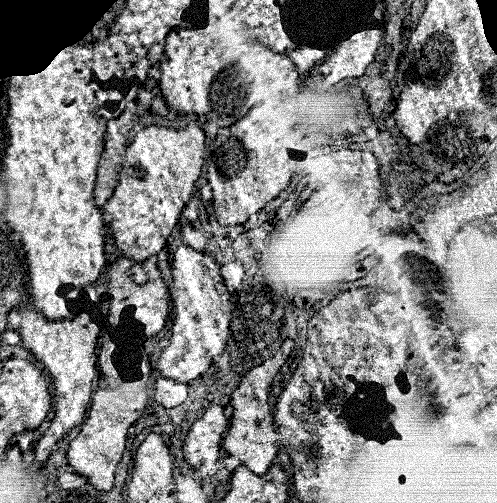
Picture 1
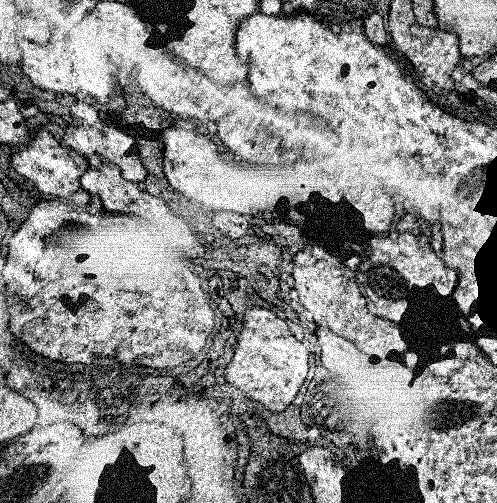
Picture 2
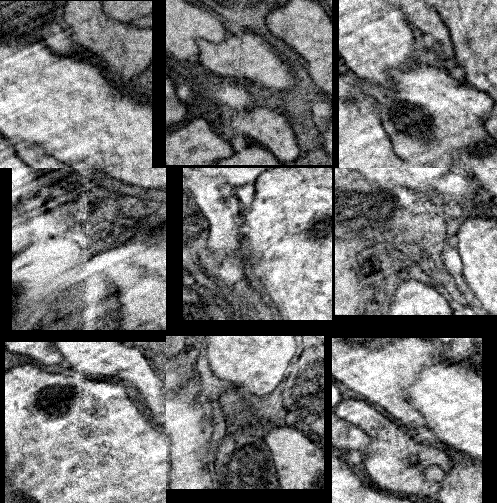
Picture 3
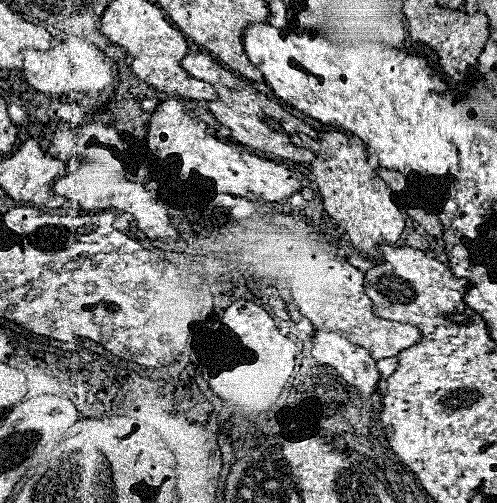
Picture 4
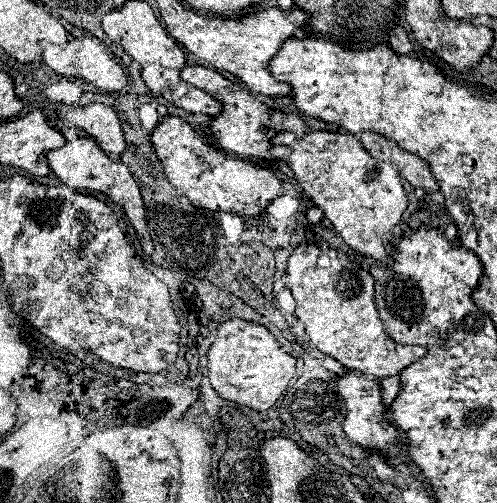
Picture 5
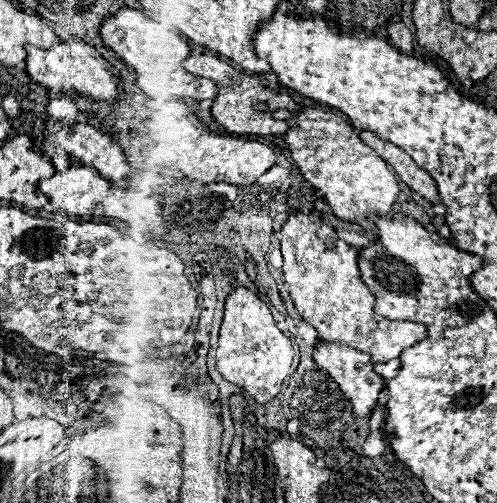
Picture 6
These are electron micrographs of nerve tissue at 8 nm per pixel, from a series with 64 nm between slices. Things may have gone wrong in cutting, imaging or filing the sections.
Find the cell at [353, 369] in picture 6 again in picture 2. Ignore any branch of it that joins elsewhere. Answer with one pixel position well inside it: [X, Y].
[338, 356]

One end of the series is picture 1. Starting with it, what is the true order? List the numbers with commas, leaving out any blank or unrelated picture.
1, 5, 3, 6, 4, 2

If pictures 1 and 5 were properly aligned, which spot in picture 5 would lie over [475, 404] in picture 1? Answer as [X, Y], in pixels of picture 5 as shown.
[15, 403]

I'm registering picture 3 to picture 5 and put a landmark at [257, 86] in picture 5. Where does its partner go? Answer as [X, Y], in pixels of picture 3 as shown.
[404, 419]

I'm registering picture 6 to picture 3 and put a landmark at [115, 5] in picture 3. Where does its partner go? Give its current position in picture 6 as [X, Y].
[463, 8]

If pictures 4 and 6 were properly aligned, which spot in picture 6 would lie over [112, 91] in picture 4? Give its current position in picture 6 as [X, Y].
[111, 101]

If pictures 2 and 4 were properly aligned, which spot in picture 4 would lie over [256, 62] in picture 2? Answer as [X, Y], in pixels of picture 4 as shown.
[258, 62]

